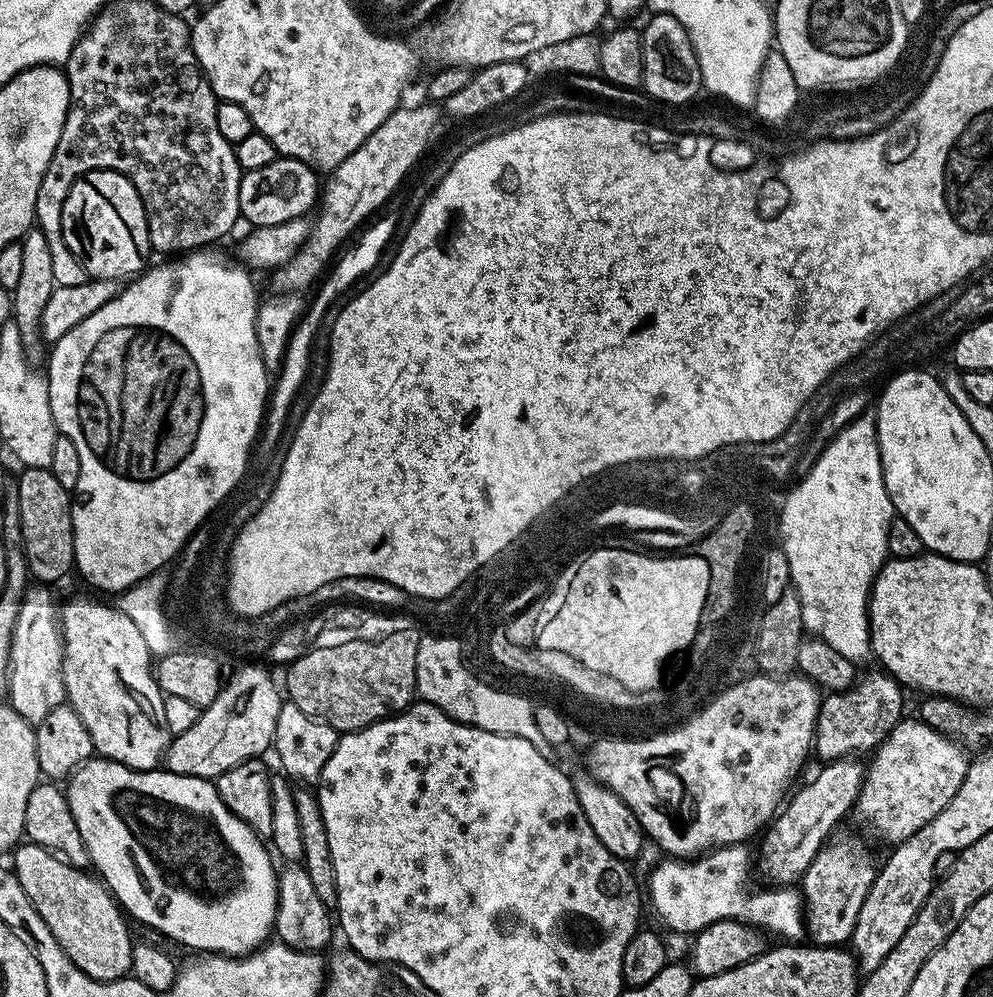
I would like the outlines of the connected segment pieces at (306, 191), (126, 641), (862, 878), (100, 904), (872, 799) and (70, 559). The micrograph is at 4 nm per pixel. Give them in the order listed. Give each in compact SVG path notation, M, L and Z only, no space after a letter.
M278 158L270 162L270 166L244 172L238 190L241 217L245 221L248 219L256 228L269 228L282 222L307 217L309 215L307 212L318 204L316 176L317 173L308 164L287 158Z
M72 600L60 608L60 633L64 636L64 694L78 718L82 718L93 749L103 759L124 764L137 772L159 769L170 743L166 714L162 710L165 695L156 682L152 651L146 646L138 626L115 607L107 608L96 600Z
M837 831L822 845L802 881L806 936L813 945L835 948L851 941L858 914L862 914L862 902L866 902L866 894L870 894L877 871L875 854L848 832Z
M27 842L21 843L12 853L10 864L18 882L22 882L22 890L26 890L26 898L34 902L34 910L42 914L42 922L50 926L50 934L58 938L58 946L66 950L70 962L74 962L74 966L78 966L82 974L95 980L123 980L131 973L134 937L128 933L129 921L120 905L116 903L116 897L109 892L108 885L99 875L70 866L65 860L61 860L52 852L47 852L42 846Z
M902 718L890 730L890 734L871 753L864 773L864 785L856 799L855 811L860 811L860 816L888 843L895 846L908 837L909 832L917 832L932 816L938 813L954 798L958 786L962 786L964 775L968 772L970 763L965 749L954 743L949 736L943 736L938 730L926 726L918 718Z
M27 468L15 481L18 486L18 510L22 518L22 542L24 543L24 553L28 563L28 571L31 579L36 582L43 582L45 585L55 585L55 580L60 580L69 571L73 571L76 563L74 554L74 534L72 533L72 500L69 489L63 488L58 483L58 478L49 468Z

